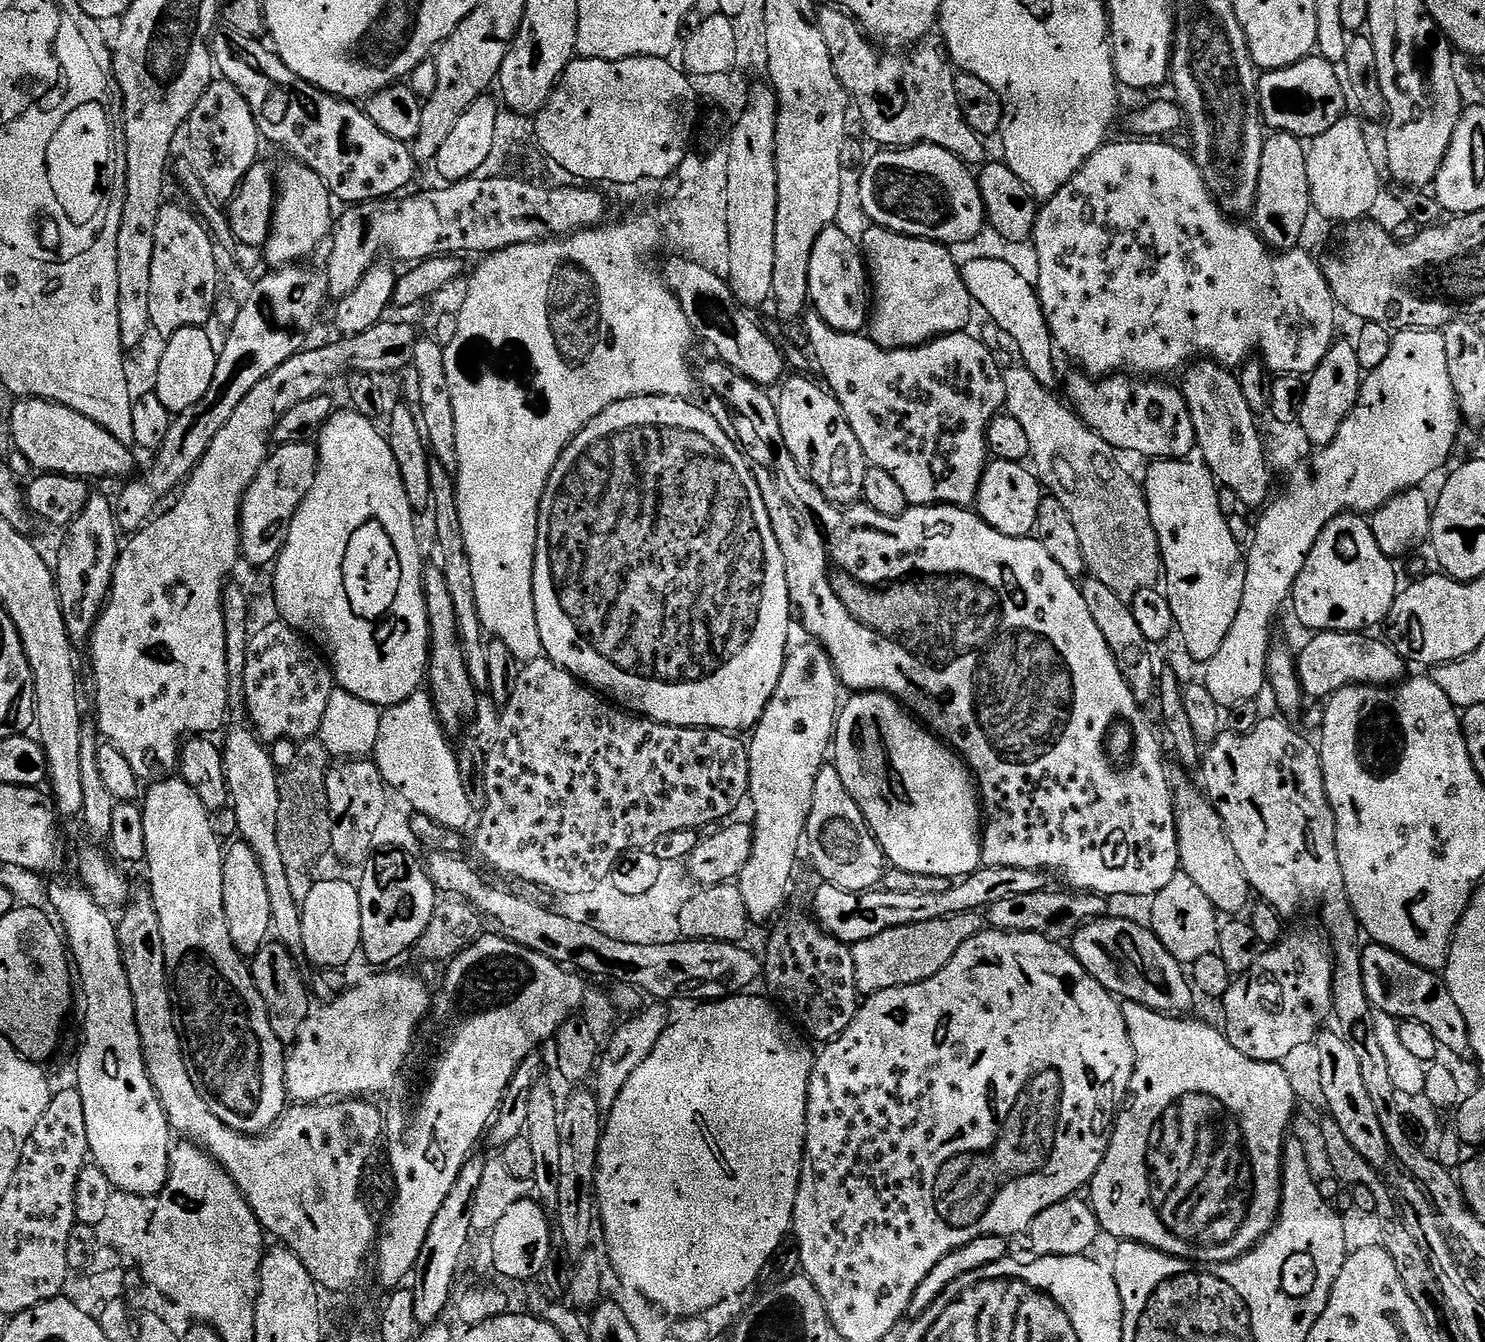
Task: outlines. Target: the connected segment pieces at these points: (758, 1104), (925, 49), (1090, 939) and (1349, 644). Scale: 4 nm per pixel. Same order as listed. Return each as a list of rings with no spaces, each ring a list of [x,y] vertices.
[[[737,994],[727,996],[724,1000],[700,1002],[693,1007],[696,1008],[693,1012],[686,1013],[681,1020],[673,1019],[658,1046],[654,1046],[650,1058],[646,1058],[646,1062],[642,1062],[642,1066],[630,1074],[626,1086],[622,1086],[622,1094],[618,1094],[618,1102],[614,1102],[602,1124],[600,1153],[596,1163],[596,1194],[598,1224],[601,1229],[604,1227],[604,1244],[608,1247],[607,1263],[621,1281],[625,1280],[630,1287],[637,1288],[635,1291],[641,1297],[659,1308],[668,1318],[708,1314],[723,1300],[742,1295],[759,1278],[768,1259],[779,1250],[784,1235],[792,1232],[794,1202],[806,1164],[804,1139],[808,1125],[808,1087],[814,1052],[804,1048],[800,1041],[801,1033],[794,1027],[793,1021],[771,999],[763,1000],[760,996],[752,995]]]
[[[829,6],[821,7],[818,12],[822,38],[826,38],[826,46],[832,55],[834,70],[844,83],[845,89],[854,101],[854,108],[860,111],[864,119],[864,132],[873,140],[876,146],[911,146],[914,144],[936,144],[948,152],[959,156],[969,166],[980,166],[985,163],[984,148],[981,137],[964,120],[960,113],[960,103],[956,100],[958,84],[952,77],[954,73],[950,57],[941,41],[928,40],[932,38],[912,38],[897,56],[888,52],[875,52],[867,40],[865,29],[855,16],[843,8]]]
[[[1115,914],[1093,920],[1071,937],[1070,951],[1077,962],[1113,996],[1124,1002],[1141,1004],[1155,1012],[1188,1014],[1194,989],[1180,961],[1165,950],[1151,927],[1119,920]]]
[[[1317,632],[1313,640],[1295,657],[1300,690],[1305,697],[1323,701],[1352,684],[1395,686],[1405,679],[1406,661],[1387,639],[1375,640],[1364,632]]]

